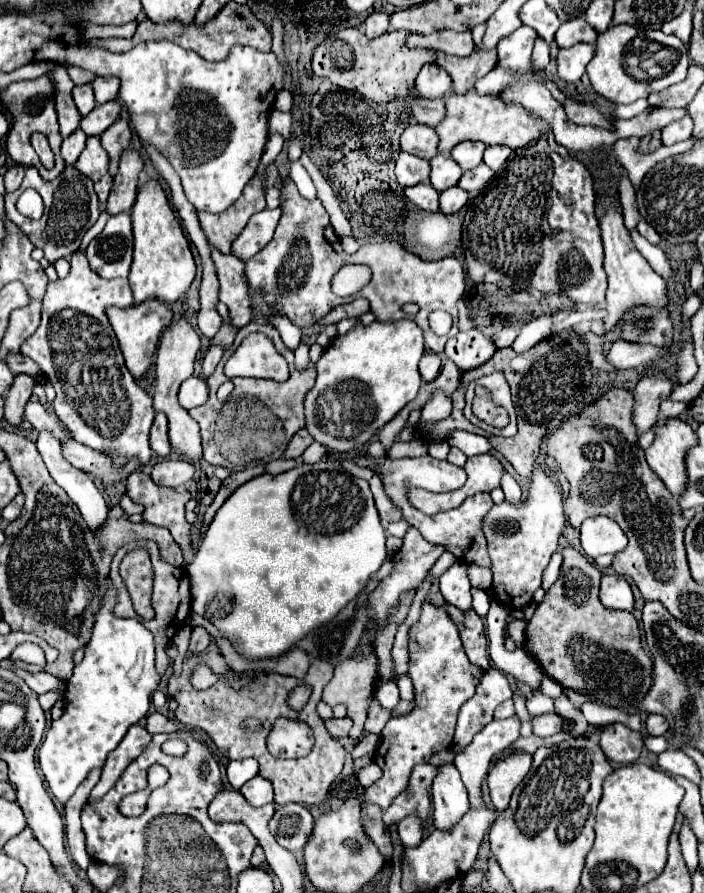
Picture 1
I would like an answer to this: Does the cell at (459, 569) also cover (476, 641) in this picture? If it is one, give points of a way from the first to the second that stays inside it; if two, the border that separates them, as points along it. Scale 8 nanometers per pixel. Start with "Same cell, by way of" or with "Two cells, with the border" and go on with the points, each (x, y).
Two cells, with the border (446, 603), (455, 606), (456, 608), (459, 608), (459, 611), (465, 613), (469, 613), (469, 611), (473, 609)

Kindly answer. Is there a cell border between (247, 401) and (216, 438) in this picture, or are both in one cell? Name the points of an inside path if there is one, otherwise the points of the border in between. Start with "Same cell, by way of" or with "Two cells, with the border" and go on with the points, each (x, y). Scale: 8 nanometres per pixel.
Same cell, by way of (217, 438)

